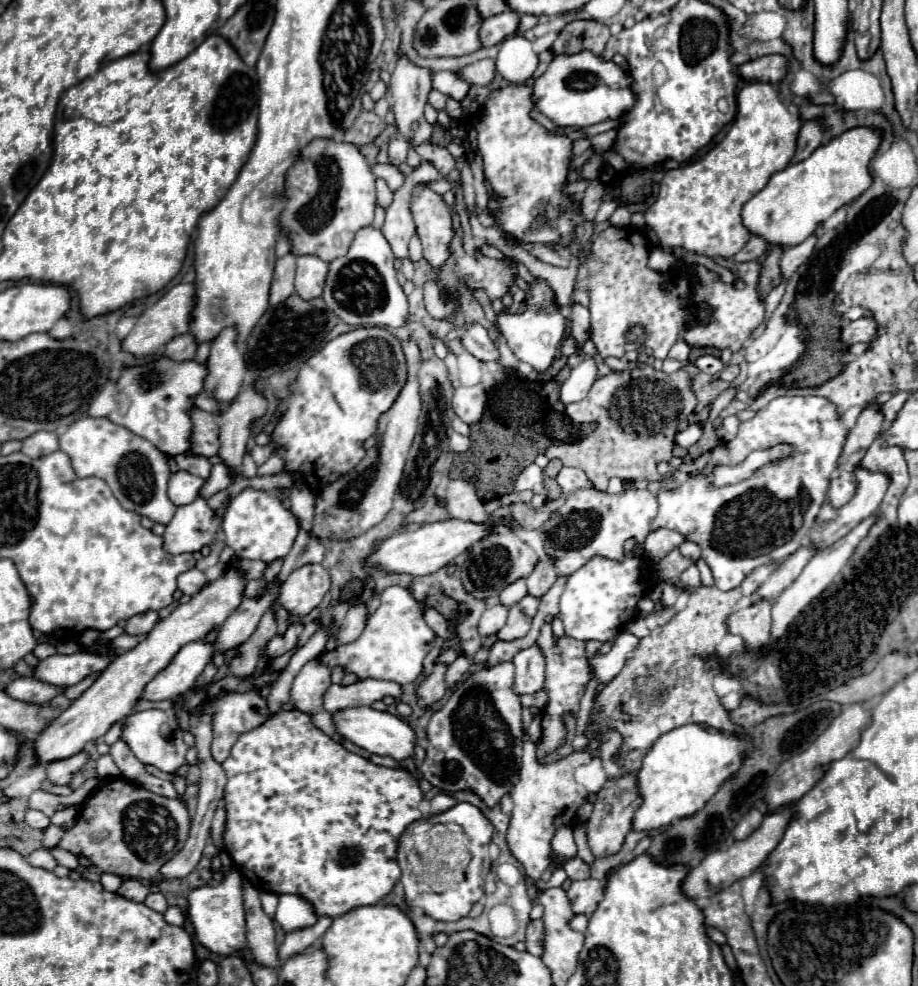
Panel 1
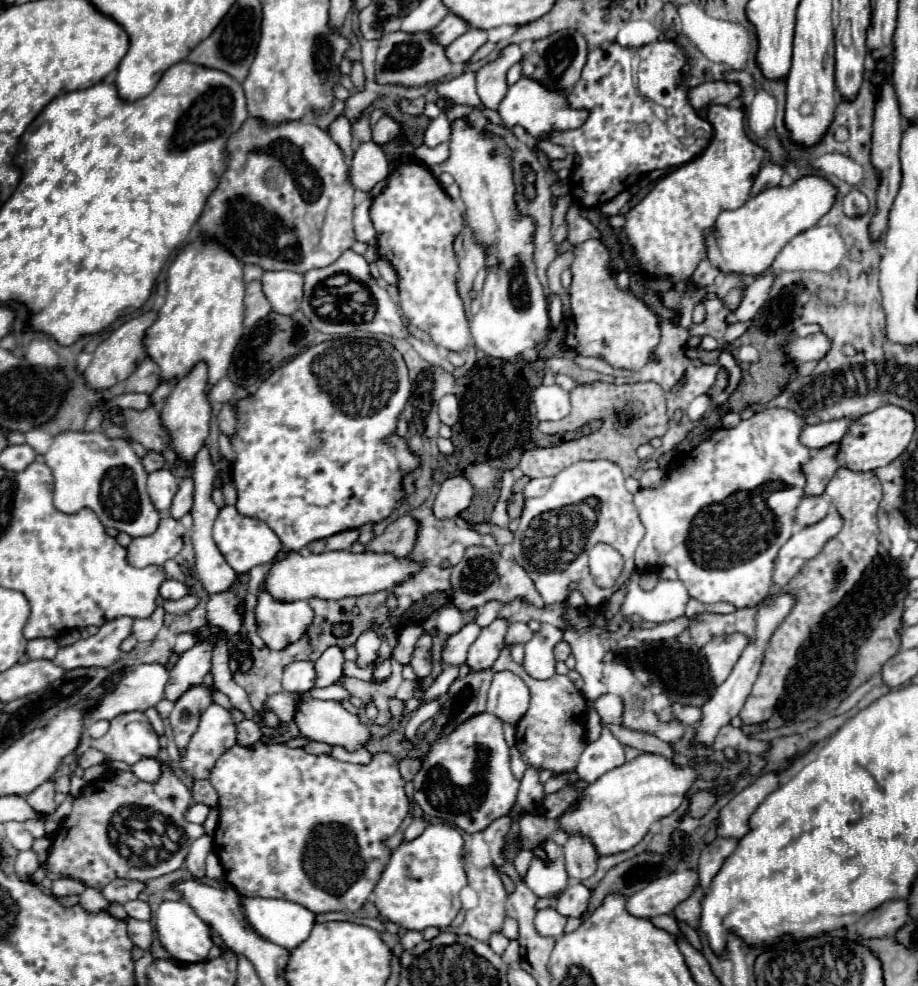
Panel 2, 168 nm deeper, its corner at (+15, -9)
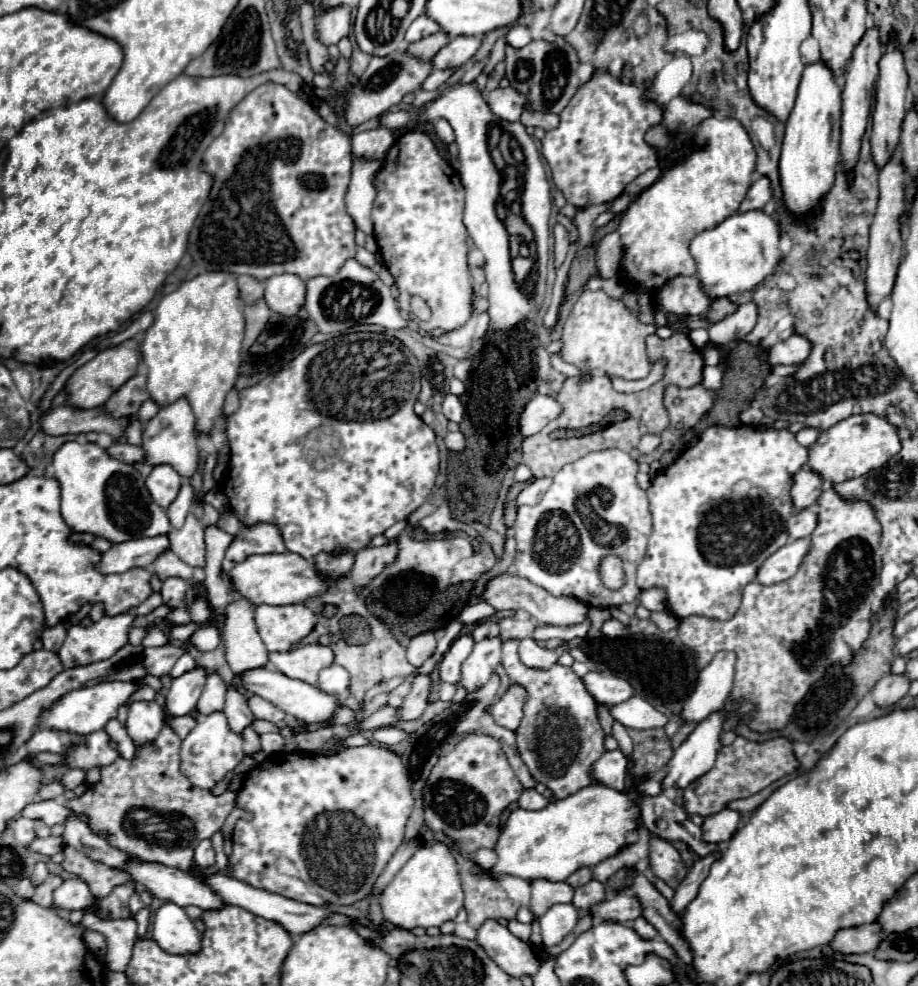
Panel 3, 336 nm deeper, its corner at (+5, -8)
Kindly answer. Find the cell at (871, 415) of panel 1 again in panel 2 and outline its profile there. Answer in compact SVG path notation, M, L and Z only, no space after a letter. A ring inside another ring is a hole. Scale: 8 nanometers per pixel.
M840 442L824 446L820 450L814 452L812 460L804 466L804 474L806 474L806 494L816 496L822 494L828 486L828 482L832 480L832 476L836 474L836 470L840 468L840 462L836 460L836 454L840 450Z

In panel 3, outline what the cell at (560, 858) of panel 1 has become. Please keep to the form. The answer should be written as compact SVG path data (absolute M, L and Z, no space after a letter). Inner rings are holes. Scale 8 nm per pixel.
M534 881L532 883L532 897L530 897L530 911L532 917L542 917L552 905L556 903L572 903L572 887L568 883L546 883Z

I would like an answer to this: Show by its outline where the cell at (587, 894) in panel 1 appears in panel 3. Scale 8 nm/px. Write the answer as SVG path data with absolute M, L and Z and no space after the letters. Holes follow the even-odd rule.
M590 881L586 883L586 887L578 887L574 891L574 899L572 899L572 905L578 909L578 911L586 911L598 903L602 903L606 899L606 887L600 883L600 881Z

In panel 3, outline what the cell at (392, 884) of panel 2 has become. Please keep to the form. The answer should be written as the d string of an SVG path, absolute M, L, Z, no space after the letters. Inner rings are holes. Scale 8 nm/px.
M444 843L432 847L420 845L410 861L398 871L394 881L380 895L380 905L384 919L394 927L414 929L414 927L440 927L444 921L456 917L462 909L464 893L460 887L458 867L452 857L452 849Z

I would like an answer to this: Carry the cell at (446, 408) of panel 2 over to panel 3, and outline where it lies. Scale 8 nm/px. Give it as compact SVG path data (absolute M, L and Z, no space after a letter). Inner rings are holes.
M446 395L444 403L442 403L442 413L444 413L446 419L450 419L454 423L460 423L464 407L462 407L462 403L460 403L460 399L456 395Z

